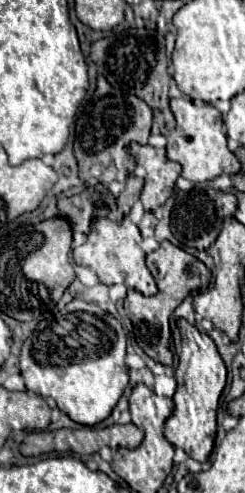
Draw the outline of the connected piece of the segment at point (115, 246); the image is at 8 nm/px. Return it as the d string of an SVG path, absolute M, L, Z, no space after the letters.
M125 217L121 223L113 223L109 219L95 219L91 225L91 233L87 235L87 241L81 247L73 249L73 261L77 265L91 267L99 281L109 283L125 283L131 289L137 289L143 295L155 295L157 285L151 277L149 269L145 267L145 251L141 249L141 233L139 227Z

